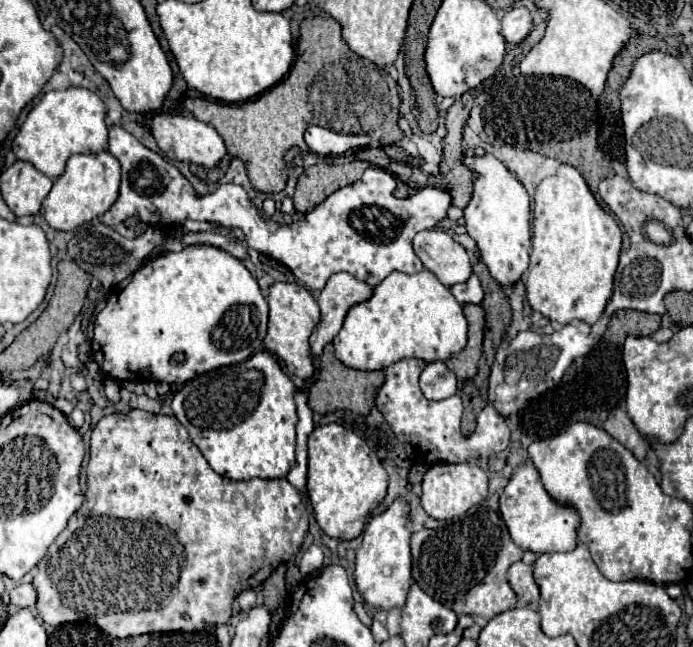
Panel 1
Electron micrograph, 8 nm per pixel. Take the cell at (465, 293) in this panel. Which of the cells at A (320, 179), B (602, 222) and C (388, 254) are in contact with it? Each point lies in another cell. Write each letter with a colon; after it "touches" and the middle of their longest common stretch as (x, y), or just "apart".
A: apart
B: apart
C: apart

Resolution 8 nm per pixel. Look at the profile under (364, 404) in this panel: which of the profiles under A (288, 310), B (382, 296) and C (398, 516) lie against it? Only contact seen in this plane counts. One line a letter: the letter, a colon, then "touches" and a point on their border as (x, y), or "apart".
A: touches (315, 373)
B: touches (348, 365)
C: apart

